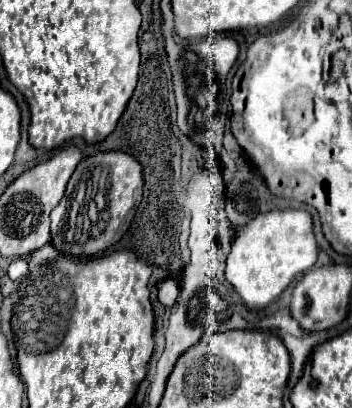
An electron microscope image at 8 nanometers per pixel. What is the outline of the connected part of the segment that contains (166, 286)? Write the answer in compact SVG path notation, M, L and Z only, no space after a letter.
M165 280L159 288L159 302L165 308L171 308L171 306L175 306L177 296L179 296L179 284L175 280Z

